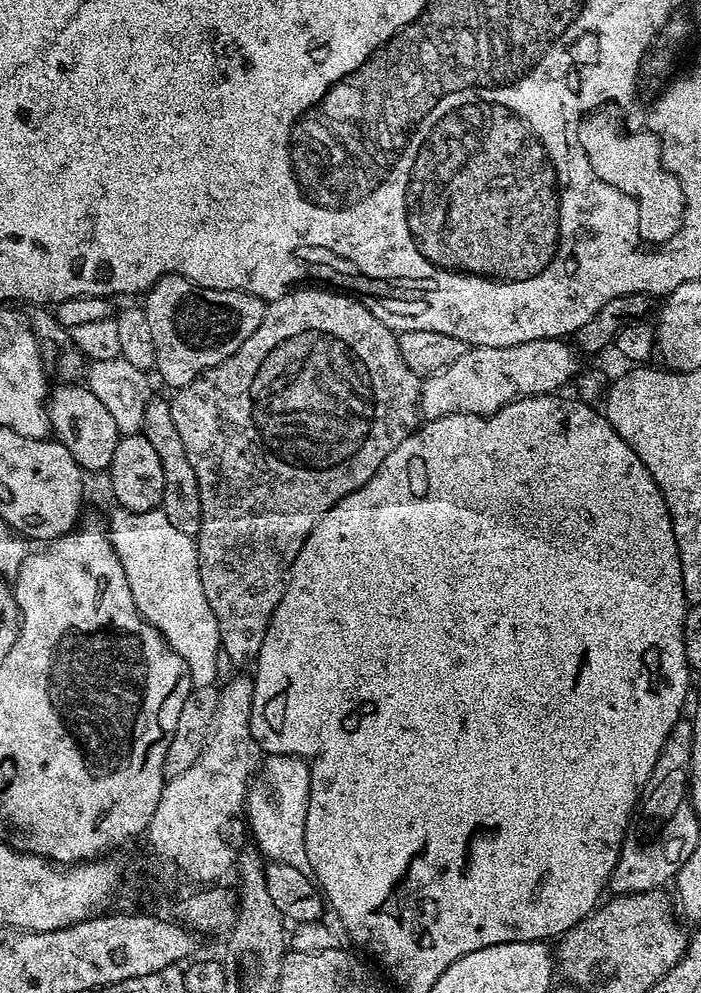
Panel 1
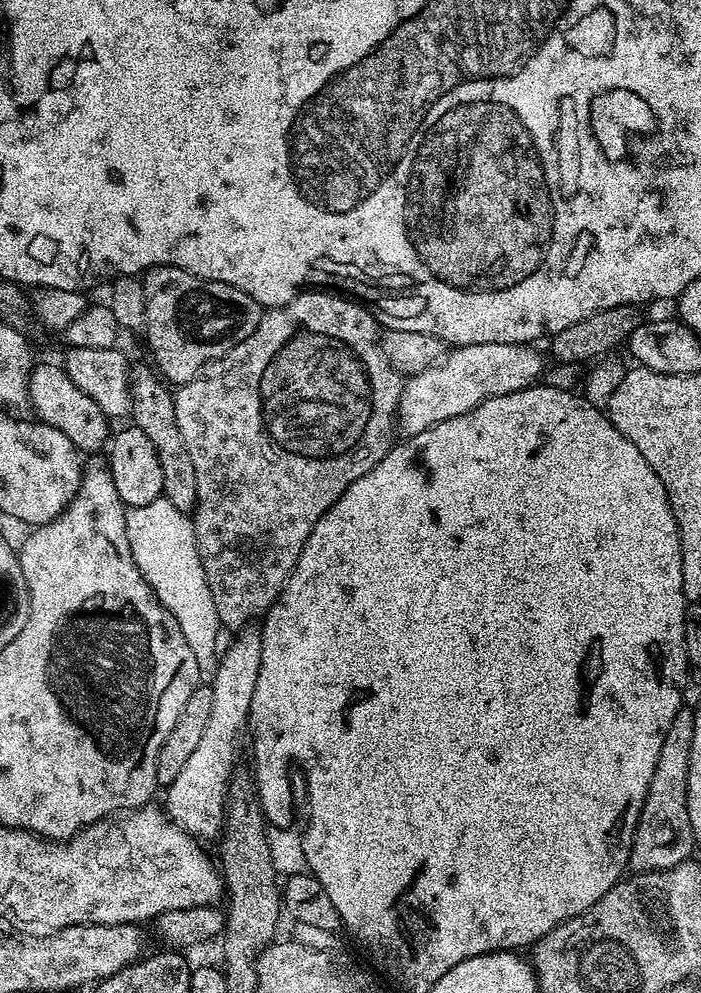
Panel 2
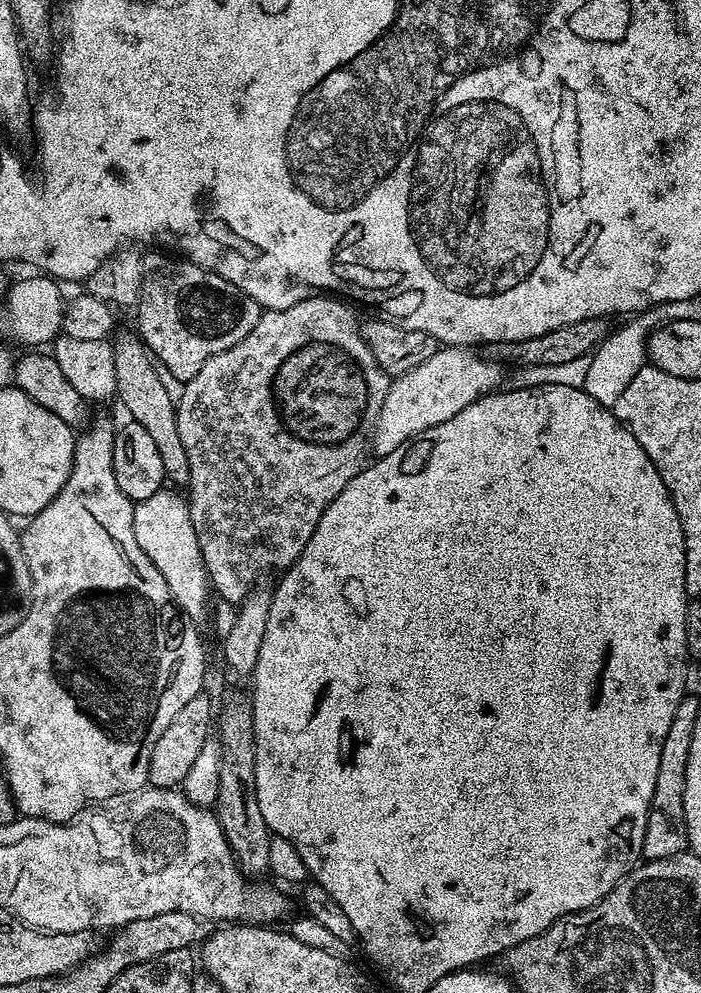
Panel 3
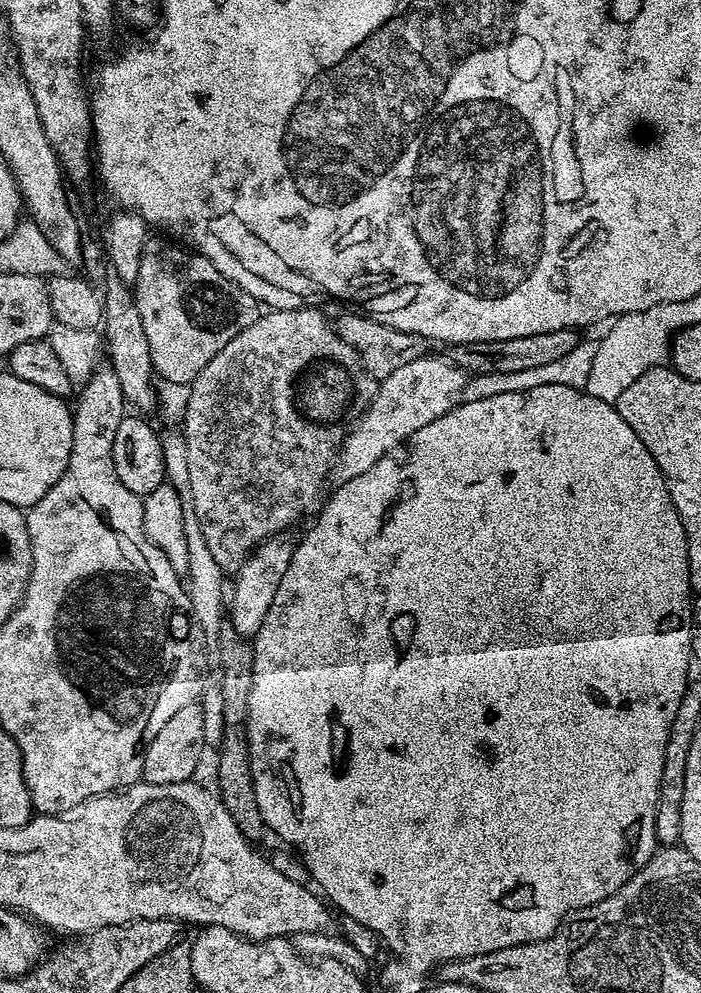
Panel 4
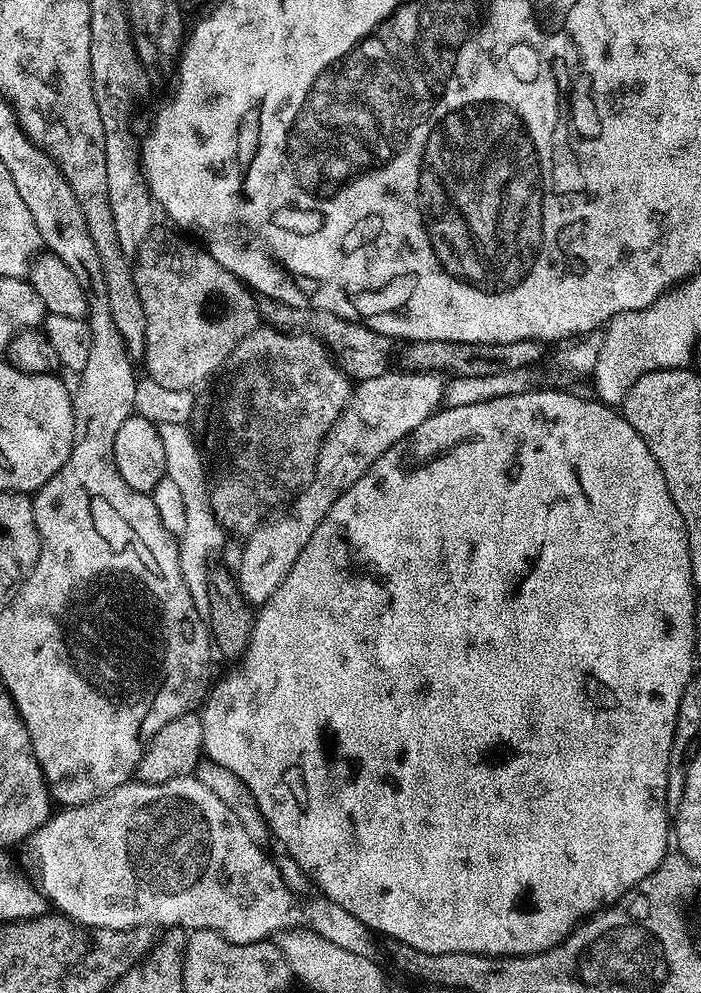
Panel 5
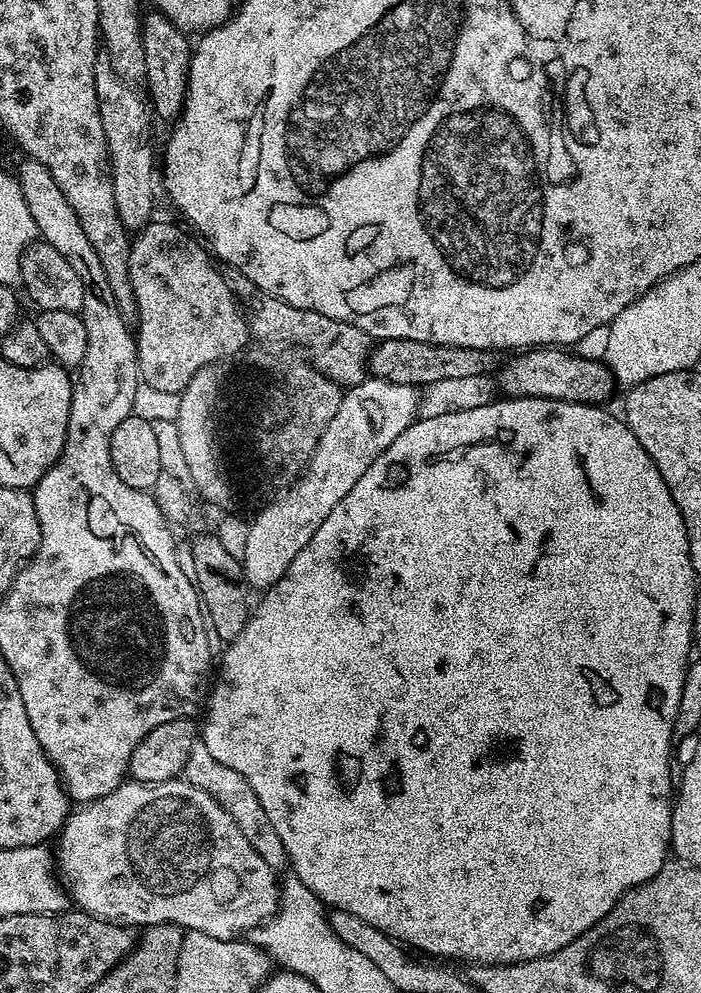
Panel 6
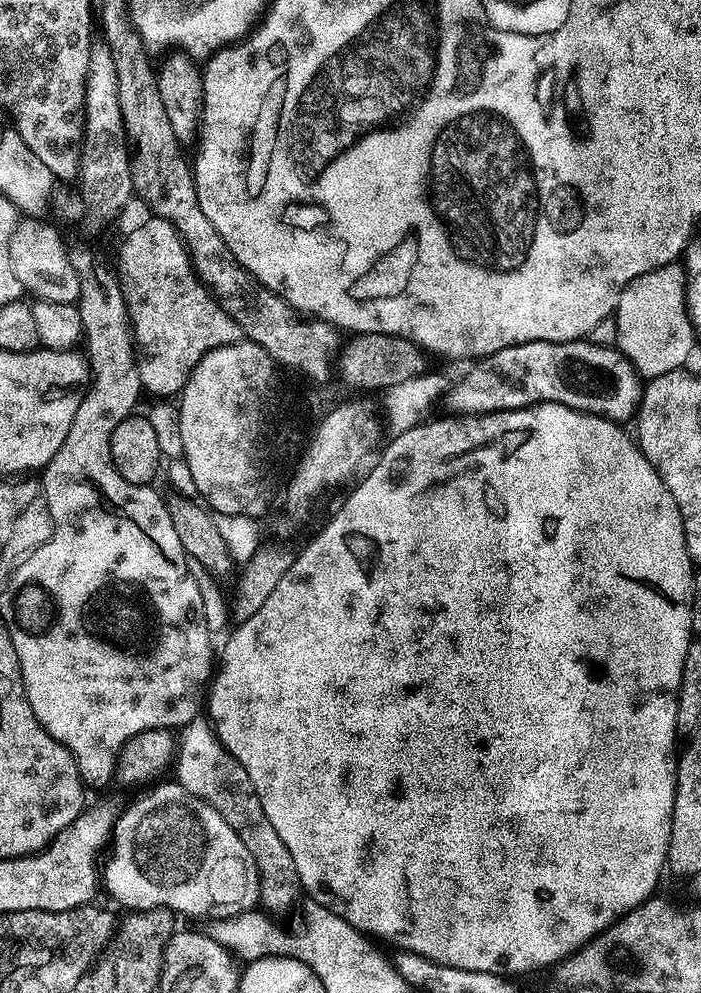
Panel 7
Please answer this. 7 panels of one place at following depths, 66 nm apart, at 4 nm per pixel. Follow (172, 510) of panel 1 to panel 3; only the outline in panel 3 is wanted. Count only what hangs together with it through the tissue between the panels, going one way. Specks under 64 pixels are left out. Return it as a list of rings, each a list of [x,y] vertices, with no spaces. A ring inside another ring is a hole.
[[[132,331],[118,336],[112,345],[114,370],[117,374],[116,396],[124,403],[125,410],[132,415],[129,417],[135,424],[142,426],[142,430],[150,434],[154,446],[158,446],[158,454],[162,454],[165,477],[173,485],[186,486],[190,482],[190,458],[186,458],[186,446],[182,446],[182,438],[178,438],[176,401],[172,400],[169,391],[163,385],[157,361],[139,335]]]

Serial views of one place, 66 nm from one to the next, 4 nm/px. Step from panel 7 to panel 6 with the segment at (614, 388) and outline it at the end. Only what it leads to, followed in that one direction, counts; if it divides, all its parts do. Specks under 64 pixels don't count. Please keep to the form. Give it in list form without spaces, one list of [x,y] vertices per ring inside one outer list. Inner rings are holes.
[[[541,346],[521,351],[498,372],[498,388],[505,397],[537,396],[547,400],[575,400],[578,404],[603,405],[612,396],[614,377],[606,363],[561,350],[556,346]]]

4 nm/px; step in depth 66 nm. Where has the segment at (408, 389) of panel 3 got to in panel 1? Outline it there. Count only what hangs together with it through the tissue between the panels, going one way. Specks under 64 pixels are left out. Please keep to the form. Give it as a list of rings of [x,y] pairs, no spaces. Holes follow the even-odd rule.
[[[540,339],[534,342],[518,343],[516,346],[474,348],[469,347],[458,362],[450,362],[446,370],[435,372],[434,375],[427,377],[420,385],[420,414],[424,420],[434,418],[446,418],[446,414],[478,414],[488,416],[491,412],[496,412],[510,401],[520,400],[526,396],[551,395],[559,391],[564,384],[568,385],[576,378],[579,373],[579,355],[573,347],[565,341]]]

